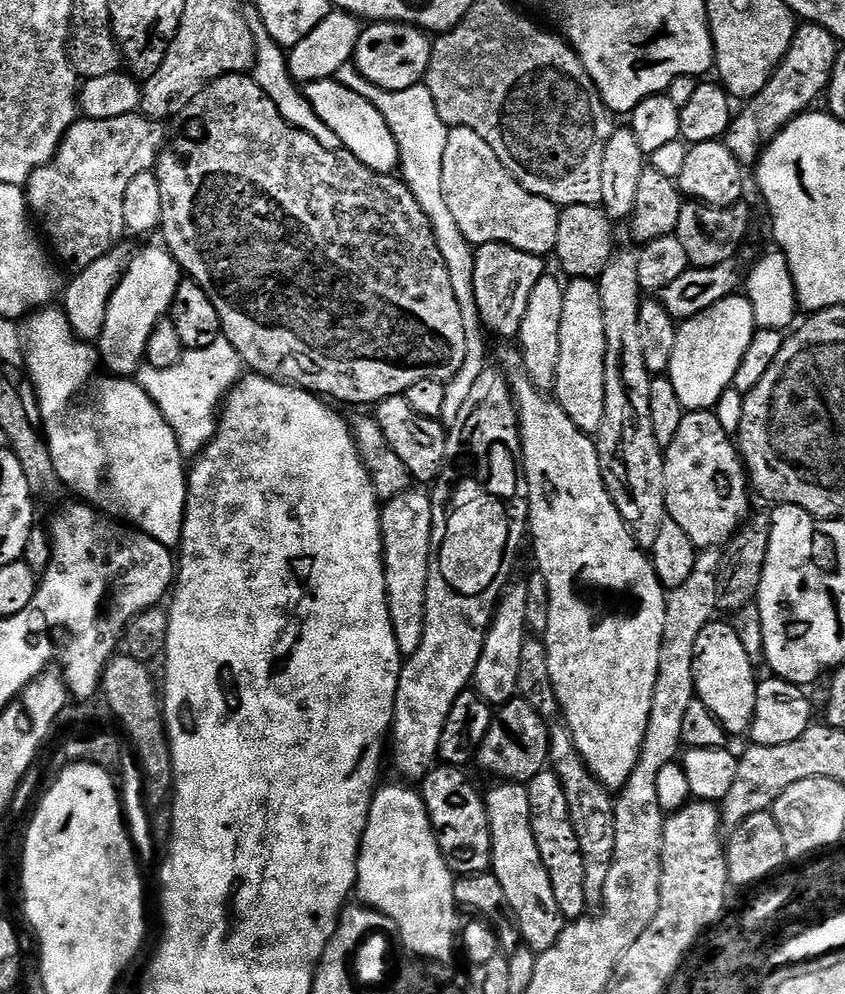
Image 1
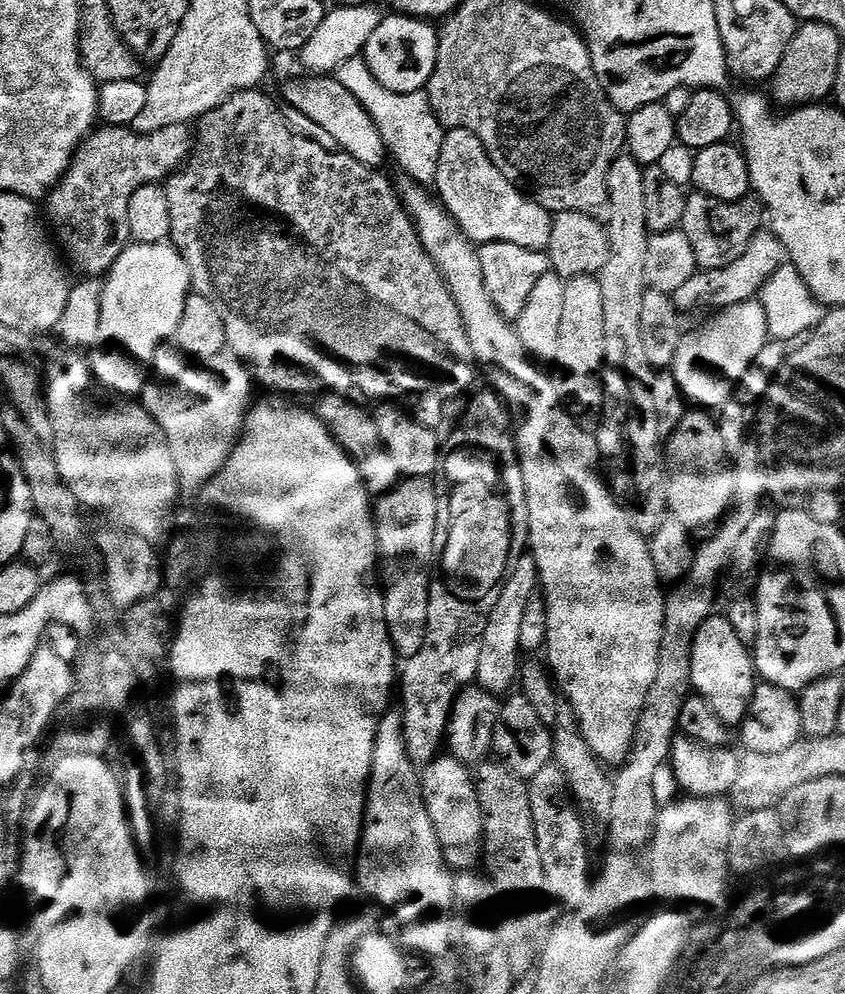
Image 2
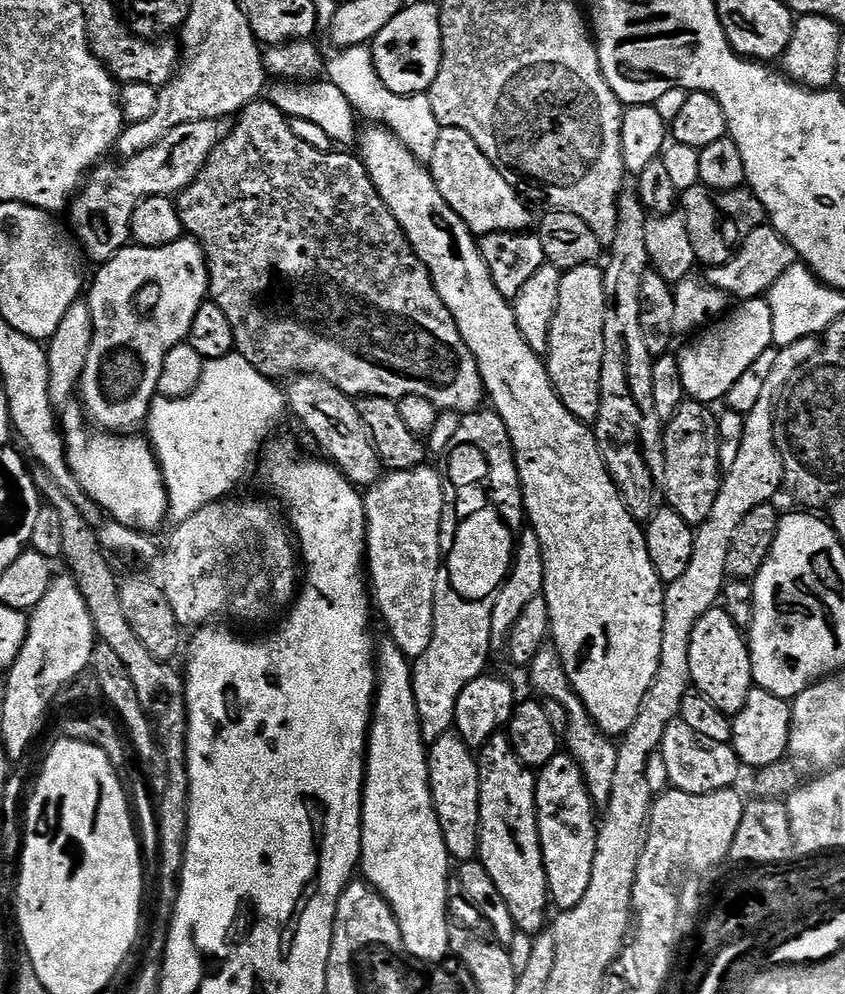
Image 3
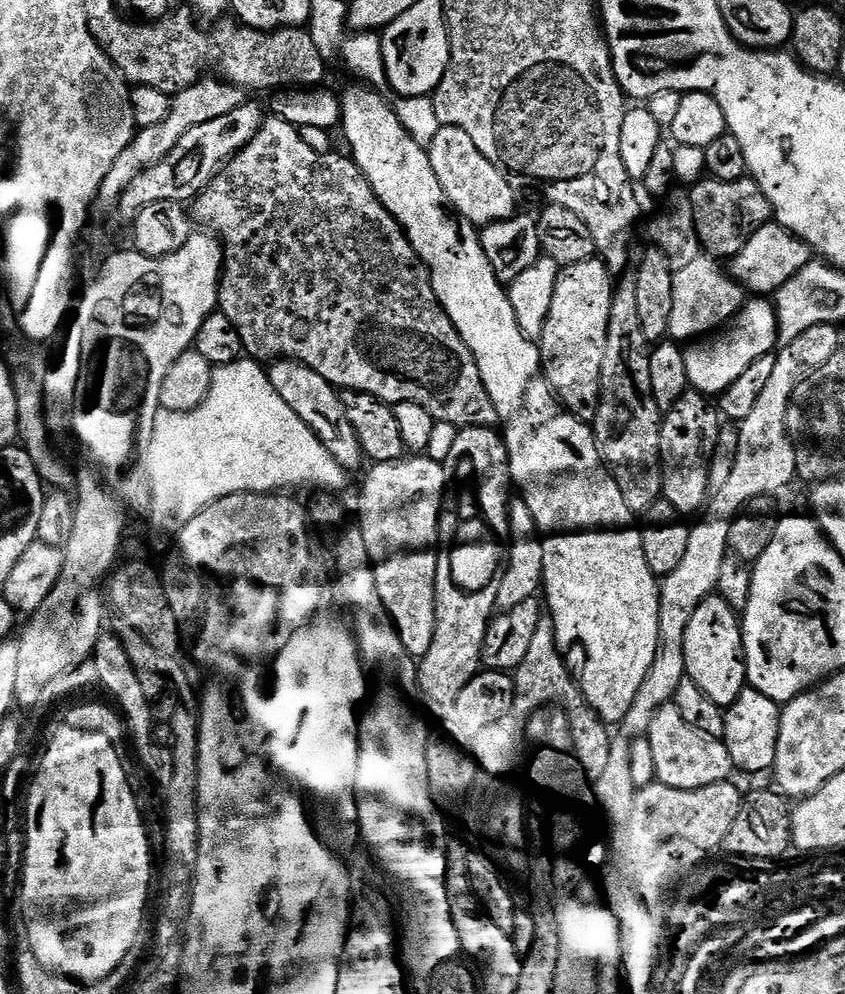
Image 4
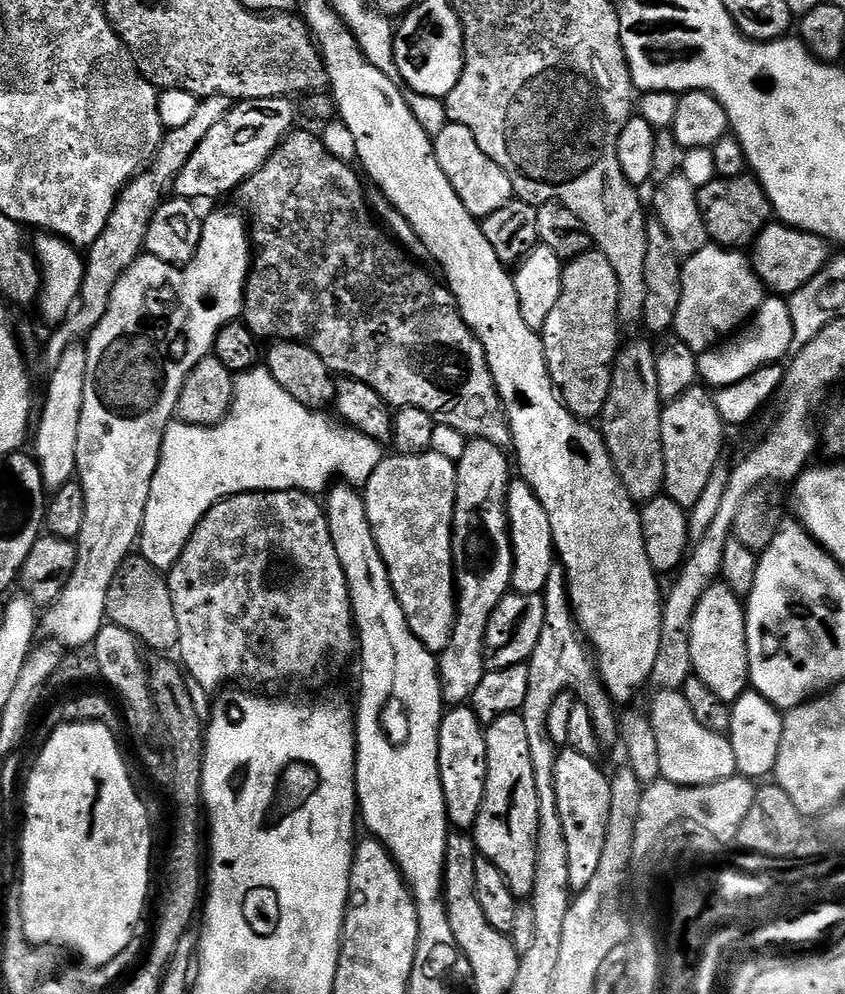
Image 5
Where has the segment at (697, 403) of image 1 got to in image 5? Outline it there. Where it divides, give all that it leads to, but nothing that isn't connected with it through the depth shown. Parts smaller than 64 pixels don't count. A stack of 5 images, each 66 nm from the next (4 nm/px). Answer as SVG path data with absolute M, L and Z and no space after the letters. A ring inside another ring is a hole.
M772 294L762 301L756 315L735 335L717 344L715 348L699 353L696 371L705 385L713 389L725 388L734 382L742 382L742 378L754 374L754 370L762 366L783 361L783 356L787 357L793 351L792 343L794 343L794 337L789 301Z

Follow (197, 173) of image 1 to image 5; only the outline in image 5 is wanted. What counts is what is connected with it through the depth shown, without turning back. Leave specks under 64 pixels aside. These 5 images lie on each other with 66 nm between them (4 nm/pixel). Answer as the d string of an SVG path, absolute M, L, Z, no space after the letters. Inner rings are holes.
M293 130L273 148L267 160L248 177L238 188L240 204L245 208L247 219L250 221L250 240L254 245L254 259L250 264L250 281L252 280L252 293L248 296L248 324L246 328L253 337L265 336L265 341L292 340L296 344L304 344L318 356L321 365L340 378L357 380L370 386L372 391L380 395L381 401L393 409L417 408L431 418L433 425L441 424L458 430L466 438L485 440L498 448L507 449L512 442L512 431L500 407L500 399L496 387L492 385L492 377L488 375L488 366L484 362L484 354L480 345L476 343L473 335L460 321L455 311L443 308L436 301L428 280L412 264L404 261L400 248L387 236L389 233L383 227L372 221L368 213L368 206L364 196L360 193L361 177L348 169L349 165L330 154L324 148L324 143L319 135L311 136L308 132Z

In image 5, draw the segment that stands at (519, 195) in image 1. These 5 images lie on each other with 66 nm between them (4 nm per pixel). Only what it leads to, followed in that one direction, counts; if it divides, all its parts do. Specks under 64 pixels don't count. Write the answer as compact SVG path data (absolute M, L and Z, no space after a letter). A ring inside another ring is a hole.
M445 123L435 133L432 153L436 155L438 166L442 166L442 174L446 174L450 186L454 186L454 194L462 198L462 206L466 206L472 216L483 218L494 214L494 210L513 199L512 187L506 174L483 152L478 142L474 142L474 134L470 134L466 126Z

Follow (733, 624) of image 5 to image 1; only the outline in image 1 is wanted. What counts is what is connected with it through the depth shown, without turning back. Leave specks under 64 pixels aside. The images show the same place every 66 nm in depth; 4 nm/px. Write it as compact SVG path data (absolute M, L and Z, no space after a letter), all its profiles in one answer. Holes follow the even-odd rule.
M731 623L707 624L702 634L698 634L694 654L694 678L698 699L712 711L718 722L722 722L729 737L736 738L743 732L745 735L751 729L754 718L758 675L756 676L757 669L750 662L750 658L746 658L746 650Z

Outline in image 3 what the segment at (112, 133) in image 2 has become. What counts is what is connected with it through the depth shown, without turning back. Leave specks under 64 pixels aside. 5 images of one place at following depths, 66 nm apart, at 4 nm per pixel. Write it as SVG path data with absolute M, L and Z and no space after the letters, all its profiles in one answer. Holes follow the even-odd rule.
M220 120L183 124L170 130L170 134L166 134L166 138L158 141L153 148L127 157L121 168L104 162L92 169L86 183L70 204L71 231L79 247L88 251L90 259L103 262L129 247L132 240L132 215L147 196L172 198L189 188L206 166L212 151L224 139L226 128L222 125Z

